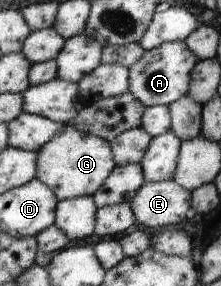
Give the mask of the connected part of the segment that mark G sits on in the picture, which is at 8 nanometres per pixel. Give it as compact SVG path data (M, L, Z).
M73 123L55 136L40 153L38 179L54 189L61 200L96 195L118 168L111 142L81 130Z

